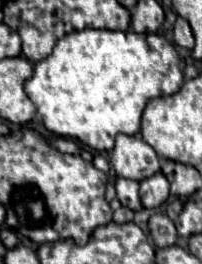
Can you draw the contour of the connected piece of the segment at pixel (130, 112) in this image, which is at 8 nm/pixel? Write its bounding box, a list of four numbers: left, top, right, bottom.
[25,30,183,152]

